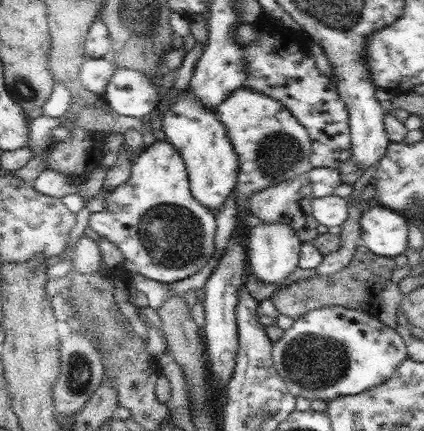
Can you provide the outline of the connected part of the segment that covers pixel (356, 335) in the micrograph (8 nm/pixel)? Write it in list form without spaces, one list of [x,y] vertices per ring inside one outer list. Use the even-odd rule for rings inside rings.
[[[341,305],[312,309],[272,344],[276,371],[295,398],[322,399],[363,393],[392,377],[407,357],[400,334],[364,311]]]

